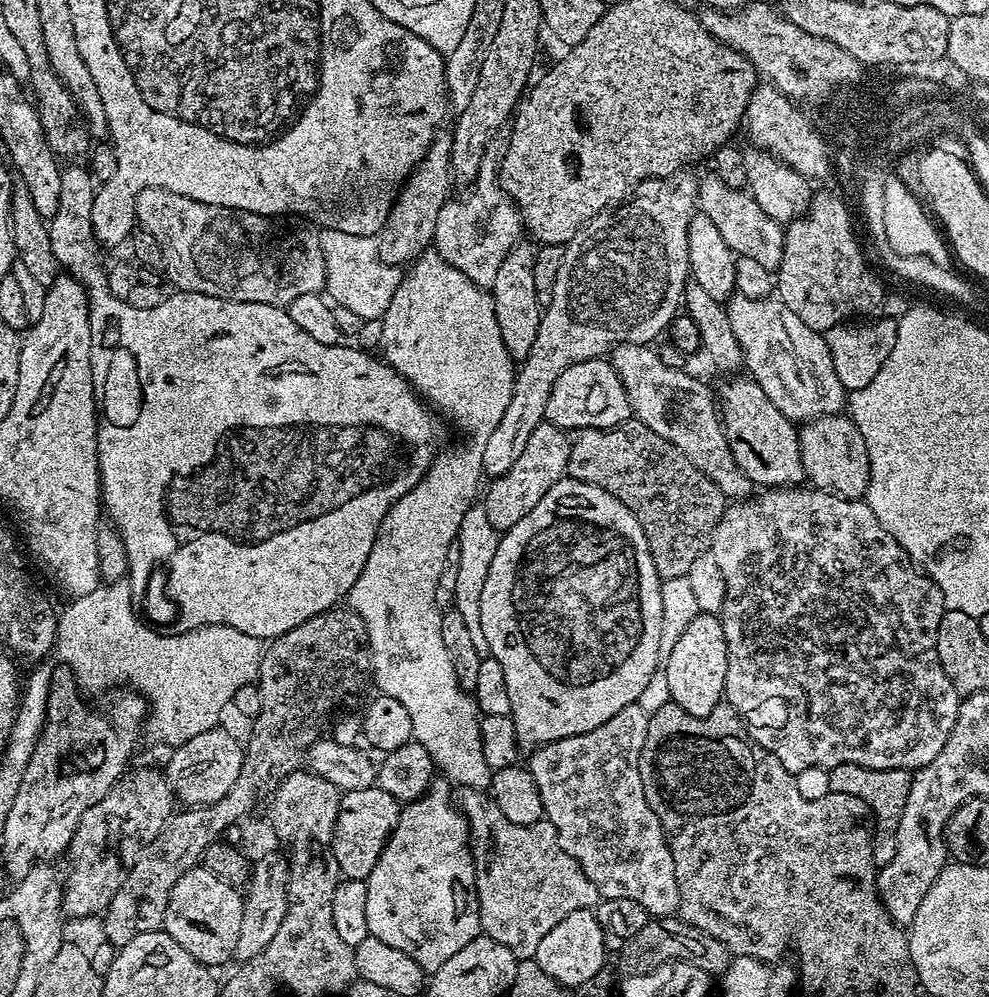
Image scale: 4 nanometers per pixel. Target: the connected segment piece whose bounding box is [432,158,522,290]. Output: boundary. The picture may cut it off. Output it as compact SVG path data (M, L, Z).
M485 158L480 163L479 172L473 177L470 187L472 188L464 198L449 199L448 203L442 206L434 227L432 243L435 252L445 262L466 274L470 282L488 290L498 275L498 266L502 266L502 260L518 242L522 221L515 202L501 186L499 163L495 159Z

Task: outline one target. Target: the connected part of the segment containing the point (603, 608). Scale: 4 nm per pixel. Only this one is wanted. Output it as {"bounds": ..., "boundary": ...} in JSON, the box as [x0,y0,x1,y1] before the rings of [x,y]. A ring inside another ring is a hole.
{"bounds":[480,478,662,750],"boundary":[[[571,478],[558,481],[522,518],[522,522],[514,522],[510,530],[501,535],[498,542],[498,550],[494,554],[494,562],[490,562],[490,574],[482,585],[482,602],[480,603],[480,621],[482,622],[482,634],[486,634],[488,652],[502,666],[506,677],[506,686],[510,693],[511,717],[516,727],[516,737],[521,749],[535,750],[541,744],[549,744],[562,738],[570,738],[574,734],[586,734],[602,722],[610,722],[618,710],[637,703],[646,690],[646,686],[652,683],[652,675],[661,667],[662,653],[662,581],[658,570],[654,566],[654,558],[650,554],[650,546],[642,526],[638,526],[638,518],[614,498],[614,494],[606,494],[593,484],[578,482]]]}

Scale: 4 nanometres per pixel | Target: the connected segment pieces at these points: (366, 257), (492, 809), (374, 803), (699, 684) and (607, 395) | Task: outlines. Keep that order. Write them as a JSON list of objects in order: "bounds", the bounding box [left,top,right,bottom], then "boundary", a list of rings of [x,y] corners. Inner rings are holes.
[{"bounds":[319,228,403,321],"boundary":[[[333,228],[321,229],[319,233],[323,257],[326,259],[327,297],[337,307],[353,311],[364,321],[383,319],[401,284],[403,271],[381,260],[378,241],[373,236],[348,235],[345,231]]]},{"bounds":[458,787,602,961],"boundary":[[[461,787],[458,792],[458,808],[464,813],[464,820],[468,824],[483,935],[494,938],[494,942],[502,942],[506,950],[514,953],[517,961],[533,959],[542,938],[546,938],[546,934],[550,934],[550,930],[554,930],[554,926],[558,926],[566,914],[574,914],[574,910],[579,908],[595,909],[600,903],[602,897],[594,882],[590,882],[578,862],[574,862],[574,858],[562,850],[558,834],[548,819],[534,822],[529,828],[518,822],[510,822],[510,818],[498,810],[498,802],[494,802],[487,791],[479,788]]]},{"bounds":[331,786,401,880],"boundary":[[[377,786],[350,789],[341,795],[331,845],[343,879],[367,880],[370,870],[374,870],[382,850],[398,826],[401,807],[400,801]]]},{"bounds":[662,612,728,716],"boundary":[[[701,612],[682,630],[674,650],[667,653],[662,664],[664,684],[670,686],[671,703],[682,706],[686,714],[705,716],[724,700],[724,683],[728,669],[728,647],[726,634],[722,630],[719,615]]]},{"bounds":[546,358,632,430],"boundary":[[[597,358],[578,362],[570,370],[562,370],[554,390],[550,390],[550,402],[546,402],[547,423],[565,430],[577,428],[616,428],[632,416],[626,390],[615,368],[607,359]]]}]

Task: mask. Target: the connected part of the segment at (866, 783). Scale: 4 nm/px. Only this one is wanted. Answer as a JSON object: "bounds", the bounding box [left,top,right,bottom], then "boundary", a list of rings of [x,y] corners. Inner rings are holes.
{"bounds":[828,764,913,869],"boundary":[[[843,764],[828,769],[830,792],[850,794],[867,804],[871,819],[874,821],[872,833],[872,857],[877,869],[882,869],[894,858],[898,822],[902,822],[902,810],[906,810],[906,798],[910,798],[913,773],[907,768],[878,770],[866,766]]]}

